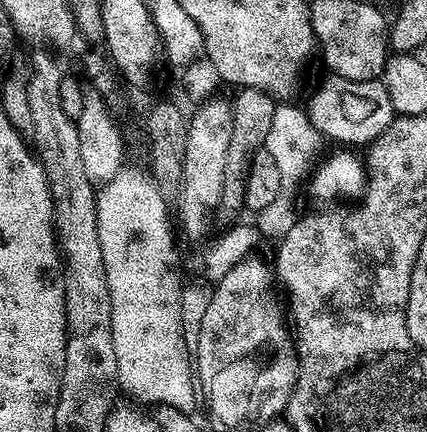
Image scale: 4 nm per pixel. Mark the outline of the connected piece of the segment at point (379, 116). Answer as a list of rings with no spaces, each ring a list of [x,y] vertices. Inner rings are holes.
[[[328,76],[317,90],[312,103],[306,106],[306,113],[314,127],[325,139],[333,138],[336,142],[345,142],[345,147],[367,147],[389,124],[392,123],[394,111],[390,104],[390,92],[386,92],[383,81],[362,80],[351,82],[345,78]]]

